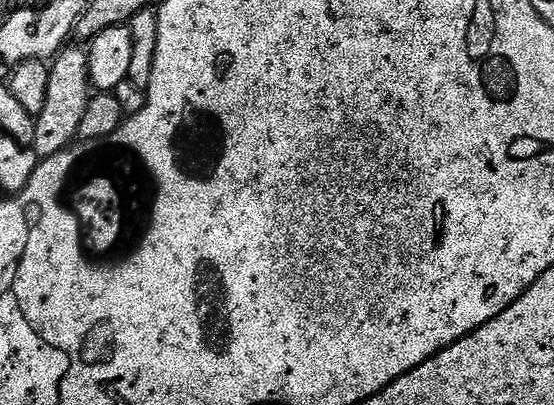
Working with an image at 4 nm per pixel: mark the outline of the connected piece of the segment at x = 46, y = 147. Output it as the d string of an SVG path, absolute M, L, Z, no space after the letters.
M65 45L64 49L50 62L45 103L42 104L42 112L35 115L34 148L37 159L49 158L69 149L73 145L72 140L74 141L79 132L82 116L86 113L90 99L88 52L83 45L72 45Z

